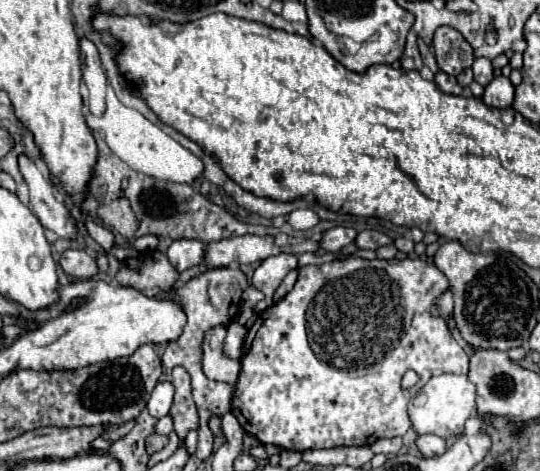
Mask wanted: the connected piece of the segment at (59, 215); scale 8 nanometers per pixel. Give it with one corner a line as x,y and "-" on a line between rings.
18,155
18,167
20,173
30,189
30,207
40,219
40,223
48,229
52,229
58,237
64,239
76,239
74,235
74,221
66,209
66,205
56,197
56,187
38,171
32,159
28,155

